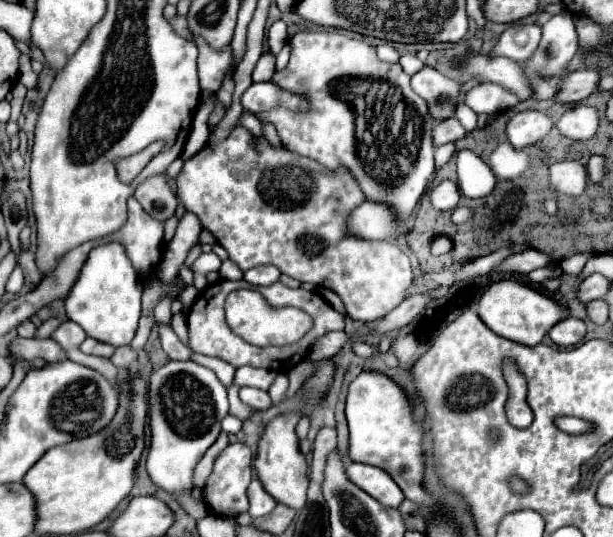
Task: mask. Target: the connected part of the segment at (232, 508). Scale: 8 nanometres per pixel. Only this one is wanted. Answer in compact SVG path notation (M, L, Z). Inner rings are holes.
M231 443L215 461L213 473L205 485L205 501L207 505L215 511L215 515L225 515L225 517L237 517L239 513L247 511L247 487L253 479L253 469L251 469L251 459L253 453L247 445L243 443Z

